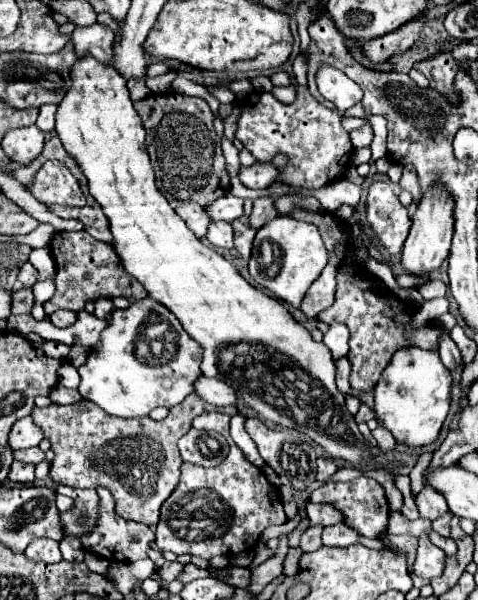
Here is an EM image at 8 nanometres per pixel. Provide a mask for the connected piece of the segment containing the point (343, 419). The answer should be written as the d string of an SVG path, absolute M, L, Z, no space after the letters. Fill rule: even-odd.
M90 55L76 61L72 69L72 89L66 93L66 99L62 99L56 113L56 133L66 153L86 175L90 195L98 201L110 221L114 237L112 247L124 271L144 285L148 297L172 311L180 319L184 331L200 343L204 351L202 375L216 377L230 385L238 397L242 397L242 401L264 419L308 433L332 459L344 459L348 463L370 461L372 455L364 437L346 409L344 395L334 385L336 367L330 349L324 343L316 343L306 327L294 321L280 301L252 287L230 261L206 247L160 193L144 145L144 125L132 107L126 81L114 71L114 67L102 65L94 57L90 59Z

